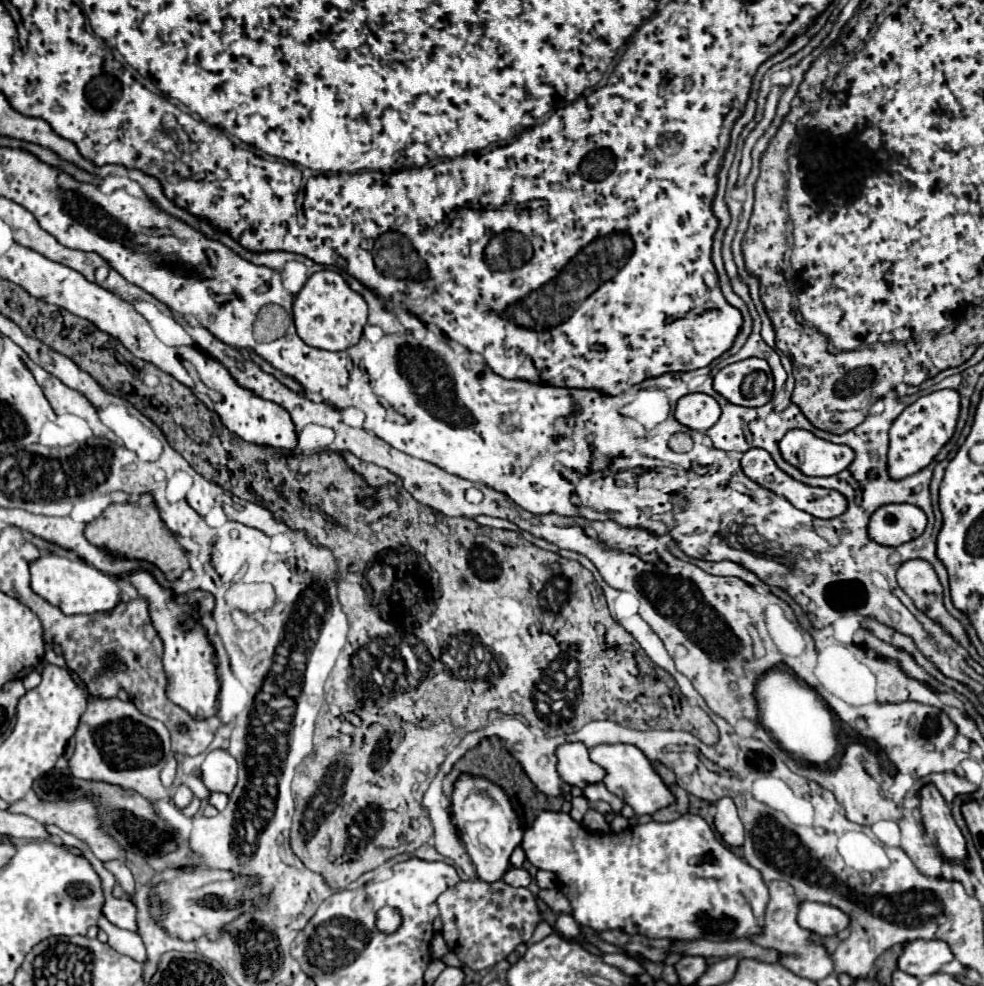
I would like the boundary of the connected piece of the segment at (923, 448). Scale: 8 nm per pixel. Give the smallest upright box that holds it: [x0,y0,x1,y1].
[888,390,960,480]

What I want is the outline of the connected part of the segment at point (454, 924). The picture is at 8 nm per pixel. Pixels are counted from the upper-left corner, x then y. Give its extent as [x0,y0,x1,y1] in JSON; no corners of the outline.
[438,880,542,970]

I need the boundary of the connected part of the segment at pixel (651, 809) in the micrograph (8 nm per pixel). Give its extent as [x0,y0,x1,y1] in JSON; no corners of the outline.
[588,744,674,816]

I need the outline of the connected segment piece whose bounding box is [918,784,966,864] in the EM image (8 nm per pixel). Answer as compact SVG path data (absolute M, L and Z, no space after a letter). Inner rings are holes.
M926 784L918 792L920 816L928 838L938 846L946 860L966 864L966 842L956 826L950 808L934 784Z

